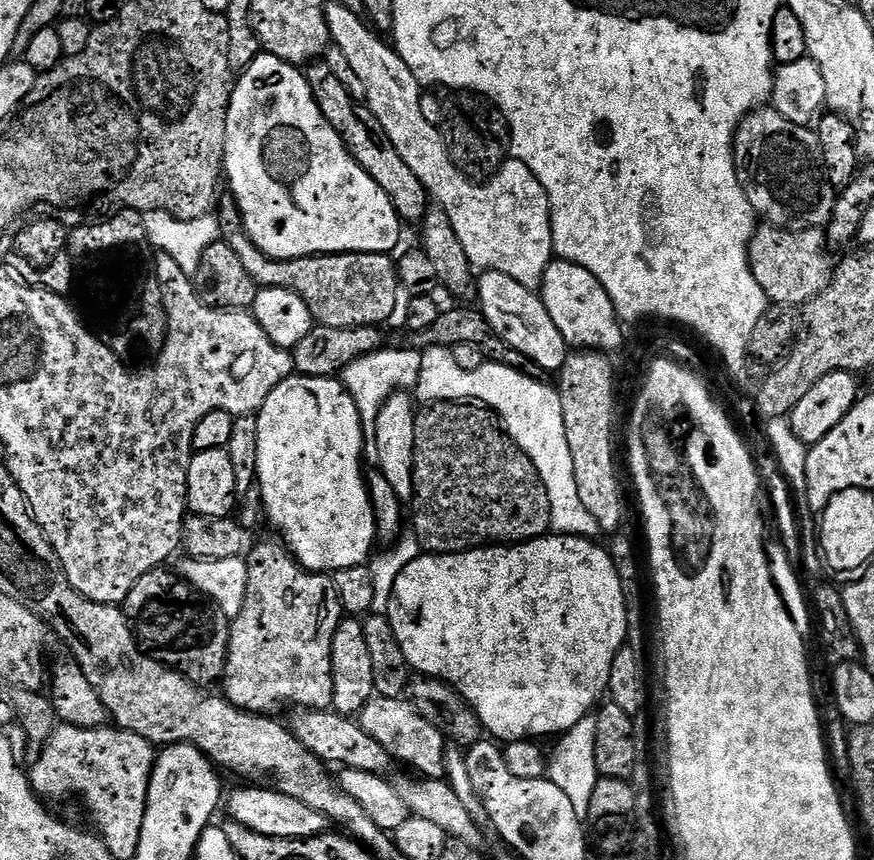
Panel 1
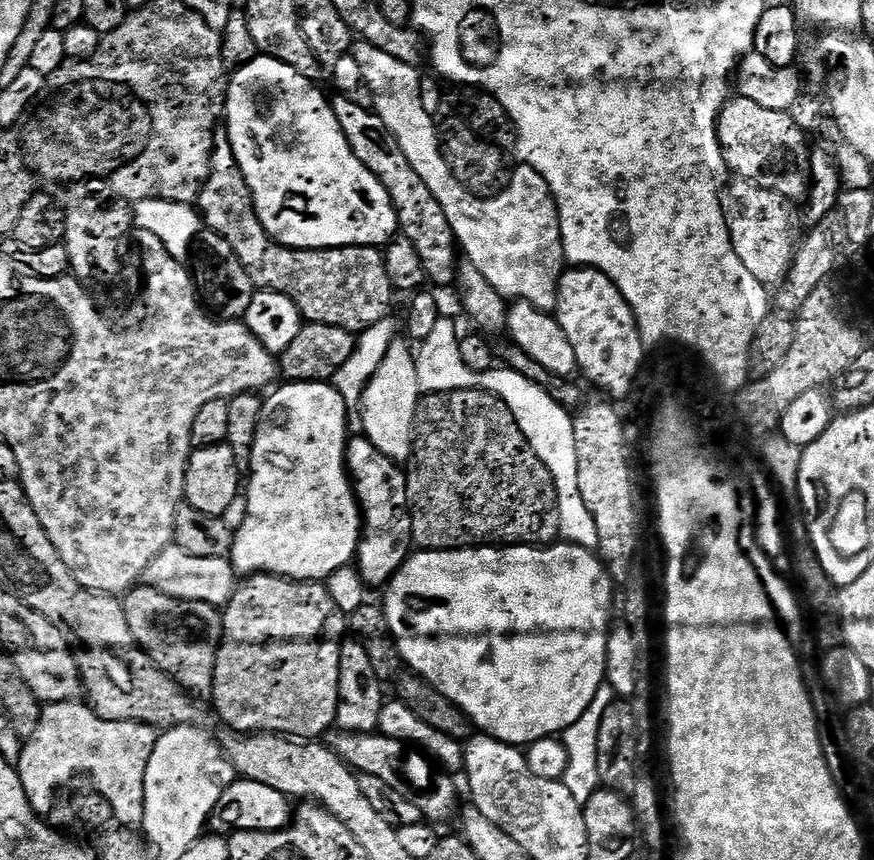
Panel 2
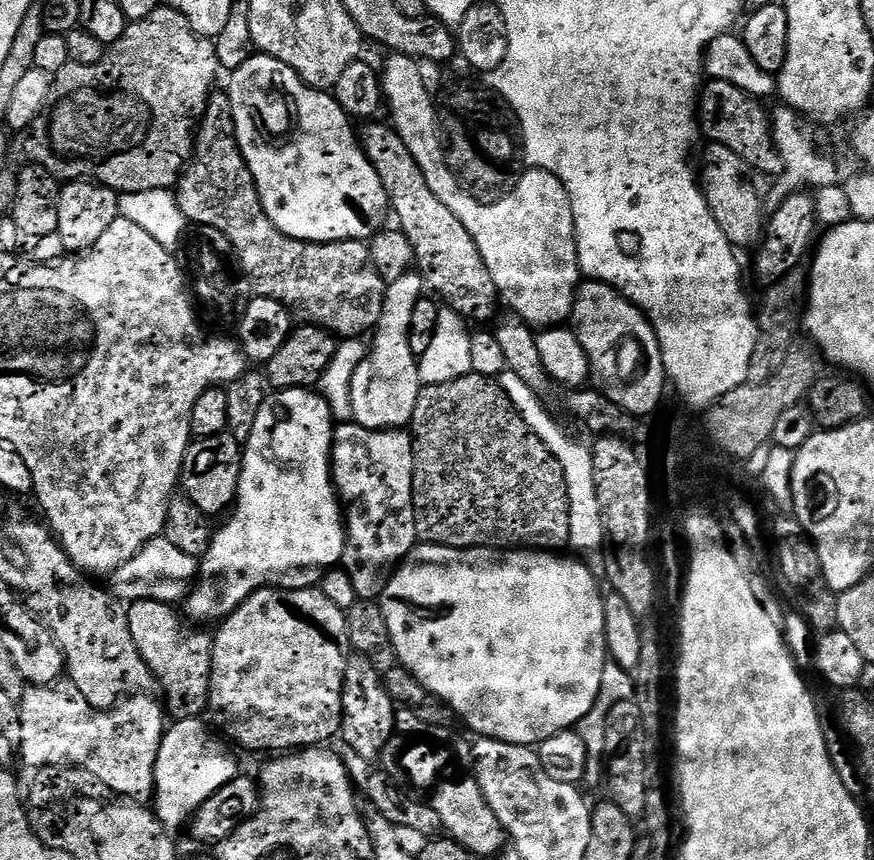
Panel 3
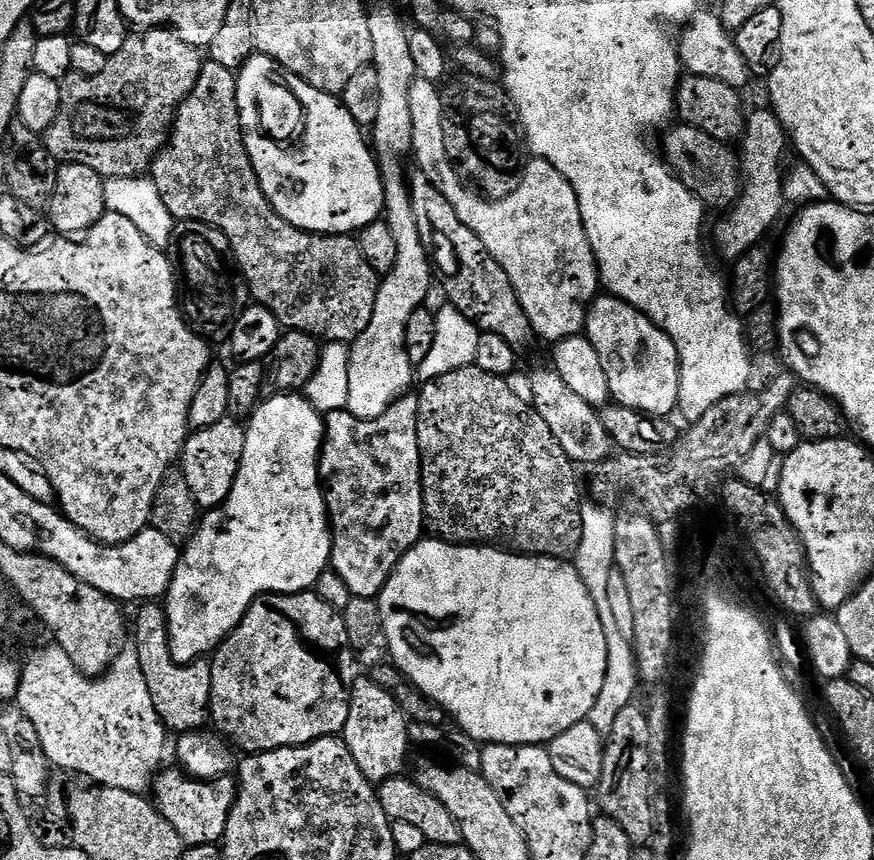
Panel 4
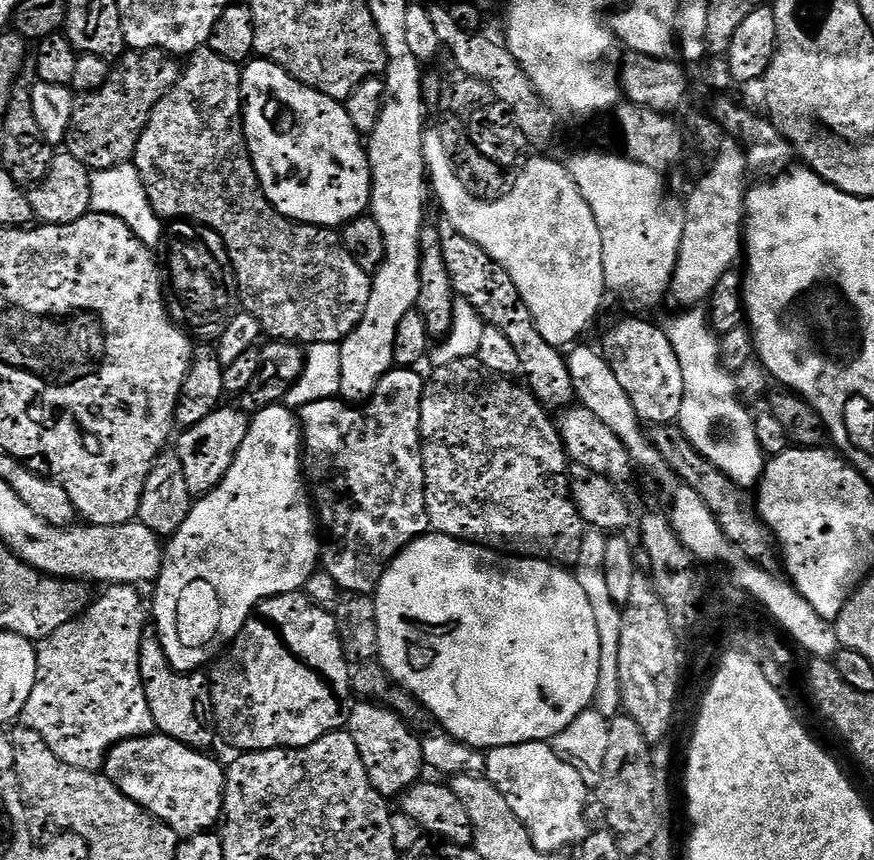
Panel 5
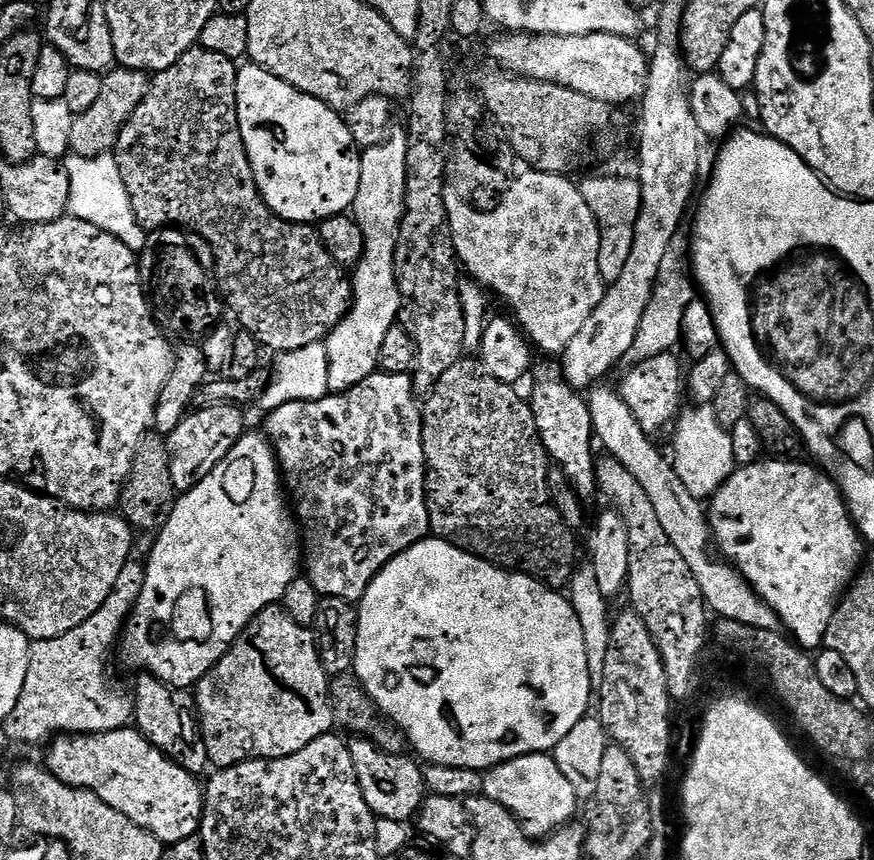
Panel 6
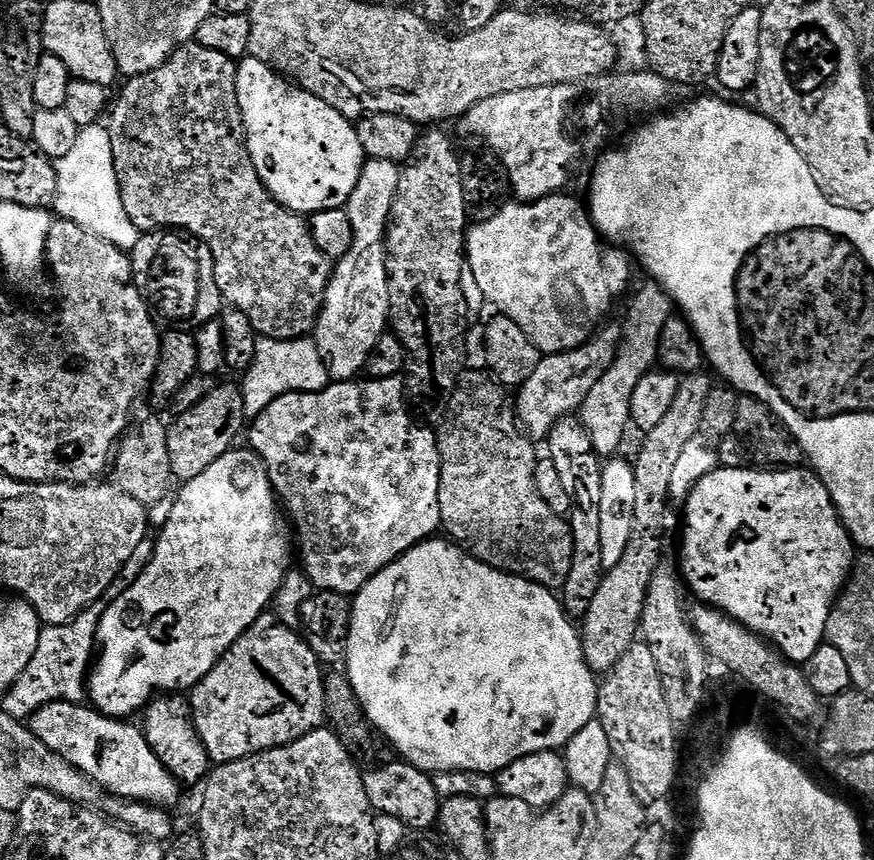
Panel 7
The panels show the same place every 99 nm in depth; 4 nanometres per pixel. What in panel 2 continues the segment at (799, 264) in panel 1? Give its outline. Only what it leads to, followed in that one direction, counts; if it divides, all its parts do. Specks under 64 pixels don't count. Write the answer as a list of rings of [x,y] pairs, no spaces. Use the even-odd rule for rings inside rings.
[[[737,179],[735,183],[736,192],[728,190],[722,196],[724,217],[726,226],[730,230],[730,242],[734,246],[734,254],[738,254],[742,266],[746,266],[746,270],[750,270],[750,274],[754,274],[754,278],[758,278],[758,282],[762,282],[765,288],[775,289],[788,279],[788,271],[792,268],[792,260],[796,257],[798,247],[798,236],[796,238],[792,233],[792,224],[788,221],[789,205],[777,192],[766,190],[762,186],[752,184],[749,180]]]

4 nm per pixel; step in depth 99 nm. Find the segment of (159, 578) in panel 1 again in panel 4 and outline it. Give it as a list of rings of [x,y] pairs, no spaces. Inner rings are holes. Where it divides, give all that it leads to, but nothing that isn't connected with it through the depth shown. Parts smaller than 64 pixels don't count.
[[[148,602],[136,616],[136,641],[134,647],[138,654],[138,662],[142,666],[142,674],[146,678],[146,686],[150,690],[150,698],[154,698],[154,710],[158,710],[158,718],[164,723],[169,733],[187,734],[207,729],[212,711],[212,665],[201,658],[190,664],[180,664],[172,657],[172,647],[168,641],[168,613],[159,603]]]

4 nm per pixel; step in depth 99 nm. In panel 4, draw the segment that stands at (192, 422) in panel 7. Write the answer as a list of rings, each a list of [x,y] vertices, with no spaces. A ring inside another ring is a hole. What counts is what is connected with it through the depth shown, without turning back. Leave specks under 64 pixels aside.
[[[229,418],[209,428],[193,431],[184,441],[183,483],[190,489],[201,509],[211,510],[220,507],[230,494],[242,462],[245,431],[245,425],[239,419]]]

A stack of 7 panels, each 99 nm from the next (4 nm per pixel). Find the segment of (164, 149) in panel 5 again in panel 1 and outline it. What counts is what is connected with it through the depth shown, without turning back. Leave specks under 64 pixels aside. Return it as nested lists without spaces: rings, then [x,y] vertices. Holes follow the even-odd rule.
[[[232,198],[221,199],[218,204],[218,219],[223,243],[238,254],[242,266],[250,273],[250,278],[260,288],[281,288],[294,290],[306,306],[310,306],[311,317],[317,325],[325,328],[374,328],[384,323],[396,312],[396,303],[402,297],[400,280],[396,277],[396,266],[391,255],[382,252],[334,252],[322,256],[303,256],[297,260],[276,260],[267,256],[248,236],[244,228],[244,219]]]

